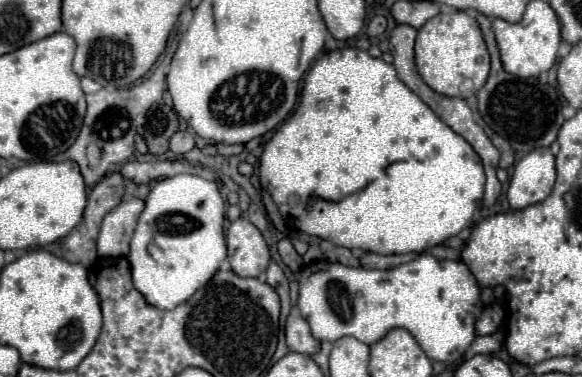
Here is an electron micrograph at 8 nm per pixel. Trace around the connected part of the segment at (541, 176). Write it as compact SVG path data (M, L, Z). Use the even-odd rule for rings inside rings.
M540 147L524 155L512 173L508 187L508 203L514 211L544 201L554 187L556 165L550 147Z

